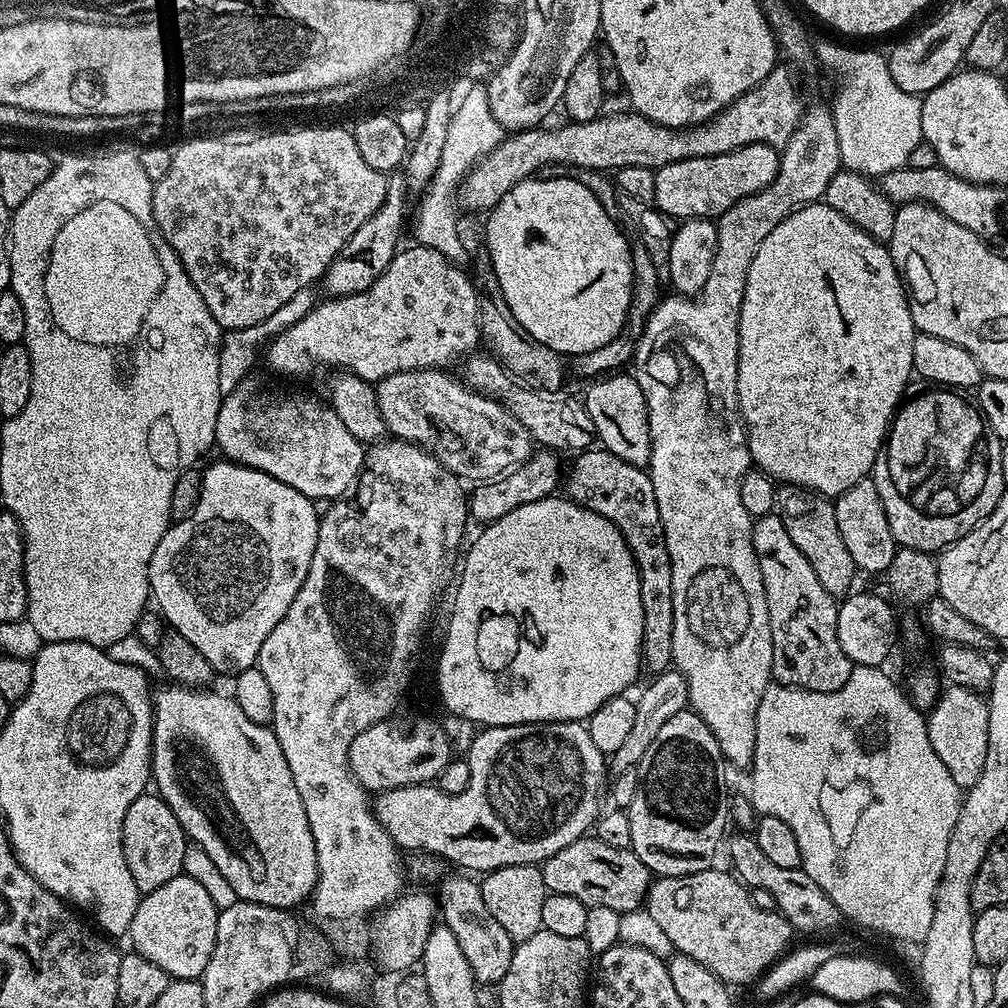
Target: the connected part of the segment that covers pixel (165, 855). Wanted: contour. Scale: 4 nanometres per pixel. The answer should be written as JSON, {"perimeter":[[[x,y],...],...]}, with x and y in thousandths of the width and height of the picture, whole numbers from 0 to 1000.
{"perimeter":[[[144,788],[129,796],[129,804],[125,804],[125,812],[121,815],[121,847],[141,887],[157,883],[157,879],[165,879],[165,875],[181,868],[188,839],[183,821],[177,812],[173,812],[173,804],[165,800],[158,788]]]}

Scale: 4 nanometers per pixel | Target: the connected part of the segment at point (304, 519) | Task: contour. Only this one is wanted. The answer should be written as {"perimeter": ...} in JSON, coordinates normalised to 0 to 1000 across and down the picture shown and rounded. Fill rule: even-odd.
{"perimeter":[[[221,459],[201,465],[196,502],[184,516],[174,517],[157,538],[147,563],[147,582],[166,622],[199,647],[211,668],[233,669],[255,662],[260,637],[284,613],[288,597],[308,565],[315,542],[317,512],[314,501],[284,478],[242,460]]]}

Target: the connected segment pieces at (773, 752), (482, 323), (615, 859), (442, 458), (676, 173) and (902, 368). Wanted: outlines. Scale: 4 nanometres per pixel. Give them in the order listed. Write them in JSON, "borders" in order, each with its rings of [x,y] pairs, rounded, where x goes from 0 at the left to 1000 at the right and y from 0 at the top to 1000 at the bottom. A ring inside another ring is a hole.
{"borders":[[[[863,661],[846,662],[843,673],[835,685],[826,687],[801,687],[798,683],[785,683],[783,679],[762,680],[760,688],[756,688],[756,696],[752,696],[752,712],[750,713],[750,739],[744,769],[746,769],[746,786],[744,793],[754,810],[771,810],[788,823],[792,831],[792,841],[796,843],[796,860],[815,883],[831,899],[834,910],[846,913],[865,925],[873,925],[880,931],[885,925],[893,925],[893,909],[903,909],[903,917],[907,917],[905,909],[927,909],[927,897],[917,897],[917,893],[929,891],[929,880],[933,878],[935,863],[938,859],[938,839],[942,835],[933,835],[931,831],[938,831],[925,823],[925,817],[909,817],[905,810],[901,810],[901,718],[893,718],[893,710],[912,708],[910,702],[898,687],[877,668],[876,662]]],[[[478,248],[475,253],[471,253],[469,264],[470,268],[468,267],[466,273],[471,295],[474,296],[476,334],[481,348],[489,353],[513,380],[539,389],[557,388],[560,375],[557,354],[544,344],[533,343],[518,327],[518,323],[507,311],[506,304],[501,300],[494,274],[490,271],[483,249]]],[[[590,831],[570,833],[565,839],[554,843],[545,853],[539,854],[538,871],[547,887],[565,887],[573,891],[582,901],[605,899],[613,906],[630,905],[643,892],[643,881],[649,866],[627,846],[626,841],[613,843],[601,839],[601,835]]],[[[420,365],[372,378],[373,398],[382,426],[392,436],[414,440],[460,478],[491,476],[520,459],[530,447],[530,438],[522,423],[499,401],[444,371],[436,365]]],[[[759,143],[736,145],[720,153],[681,157],[650,168],[649,202],[668,219],[713,216],[736,196],[765,188],[774,168],[774,151]]],[[[816,200],[800,202],[785,210],[760,236],[744,260],[744,272],[740,272],[740,288],[736,296],[734,322],[732,323],[732,383],[730,384],[730,402],[734,405],[734,414],[738,417],[738,426],[742,428],[742,445],[747,461],[759,468],[767,476],[778,482],[789,482],[804,488],[813,488],[814,492],[828,494],[834,492],[847,478],[858,475],[869,461],[873,445],[885,423],[885,414],[898,396],[897,384],[901,376],[906,376],[907,335],[911,332],[907,315],[903,312],[901,292],[893,270],[887,264],[885,251],[874,239],[863,232],[851,228],[847,220],[835,216]]]]}

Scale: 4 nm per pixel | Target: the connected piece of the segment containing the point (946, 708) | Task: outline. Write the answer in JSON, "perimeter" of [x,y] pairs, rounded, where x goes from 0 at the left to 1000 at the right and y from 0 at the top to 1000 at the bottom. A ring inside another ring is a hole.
{"perimeter":[[[949,679],[938,682],[933,691],[925,699],[919,710],[921,716],[921,731],[923,740],[927,740],[927,748],[935,752],[935,760],[942,764],[942,772],[954,784],[959,784],[970,776],[974,768],[974,760],[978,756],[978,720],[980,719],[980,695],[969,684],[955,683]]]}

